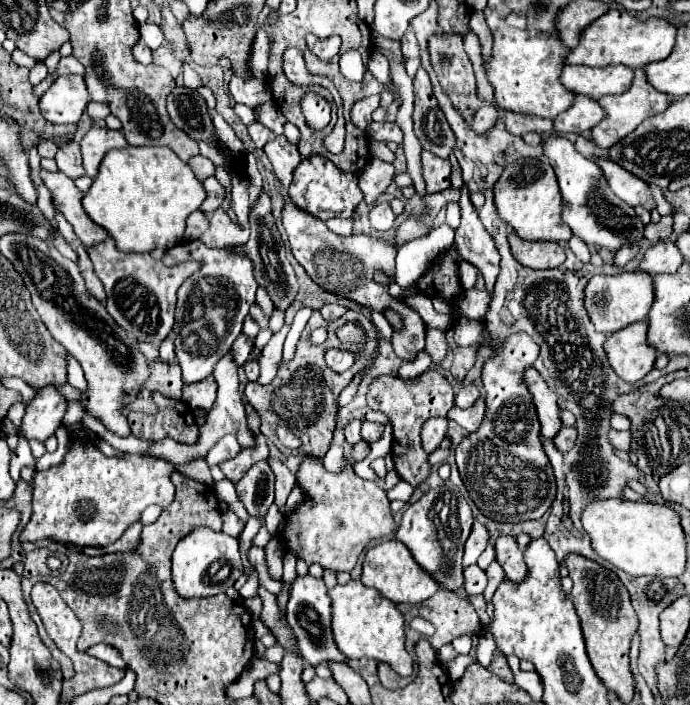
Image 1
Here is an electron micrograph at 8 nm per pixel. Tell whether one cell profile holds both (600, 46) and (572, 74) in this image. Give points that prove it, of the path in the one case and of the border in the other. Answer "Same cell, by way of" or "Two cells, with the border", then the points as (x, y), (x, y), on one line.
Two cells, with the border (566, 64), (586, 65), (589, 67), (598, 68), (623, 64), (627, 67), (632, 67), (634, 70)

